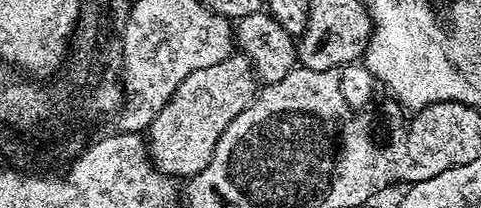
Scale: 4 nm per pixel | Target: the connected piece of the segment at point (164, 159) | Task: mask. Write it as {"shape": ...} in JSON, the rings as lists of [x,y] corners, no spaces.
{"shape":[[[231,55],[220,63],[212,63],[212,67],[192,71],[150,124],[148,152],[154,168],[175,179],[189,179],[204,171],[220,135],[224,135],[224,127],[252,104],[259,88],[252,63],[241,55]]]}

